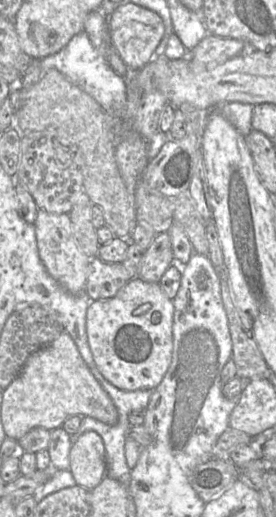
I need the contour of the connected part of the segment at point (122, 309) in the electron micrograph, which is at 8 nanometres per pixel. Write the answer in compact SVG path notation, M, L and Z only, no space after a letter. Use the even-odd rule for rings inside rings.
M138 277L129 280L114 297L91 301L87 309L86 331L93 360L99 372L121 390L154 390L163 380L172 362L173 319L173 300L163 293L159 283L146 282ZM144 304L150 304L150 309L142 315L134 316L133 311Z

